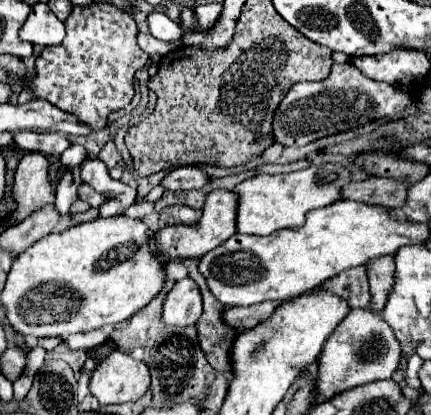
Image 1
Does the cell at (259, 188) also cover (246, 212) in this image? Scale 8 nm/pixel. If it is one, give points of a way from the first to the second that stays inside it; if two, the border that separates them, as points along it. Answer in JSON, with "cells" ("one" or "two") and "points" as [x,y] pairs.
{"cells":"one","points":[[248,194]]}

